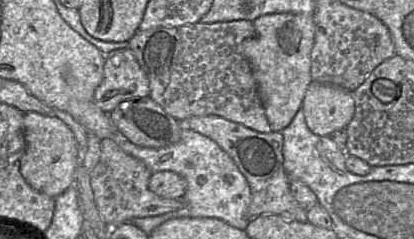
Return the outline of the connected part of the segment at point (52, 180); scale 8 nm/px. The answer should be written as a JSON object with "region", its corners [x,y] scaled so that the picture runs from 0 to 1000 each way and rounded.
{"region":[[[65,469],[56,494],[63,619],[48,669],[48,724],[85,795],[135,828],[179,770],[196,636],[174,548],[128,481]]]}

